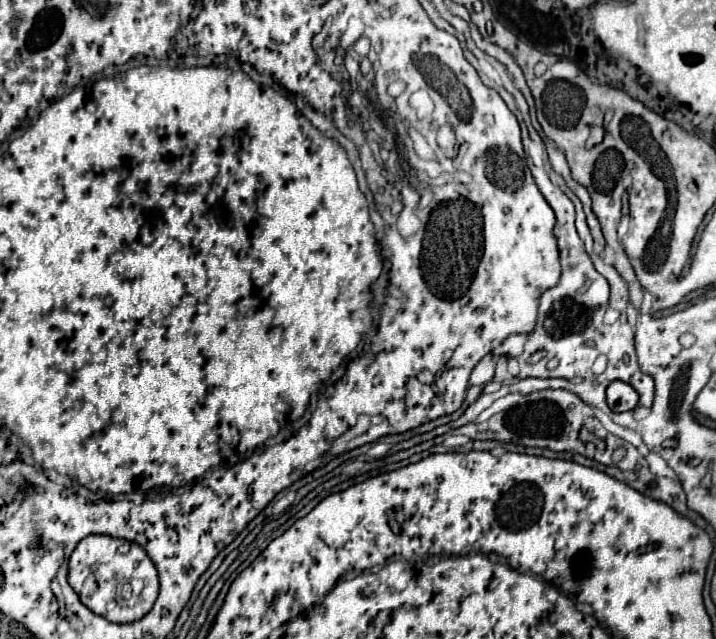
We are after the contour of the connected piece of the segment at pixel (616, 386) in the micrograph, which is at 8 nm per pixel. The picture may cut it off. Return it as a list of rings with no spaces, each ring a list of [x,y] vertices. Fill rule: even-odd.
[[[615,380],[607,386],[607,404],[613,412],[627,412],[639,404],[639,396],[633,386]]]

